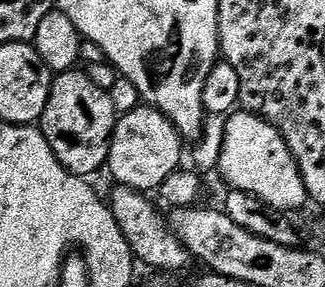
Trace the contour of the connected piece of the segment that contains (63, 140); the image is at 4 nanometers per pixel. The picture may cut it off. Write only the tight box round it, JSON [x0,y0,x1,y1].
[40,69,119,177]

